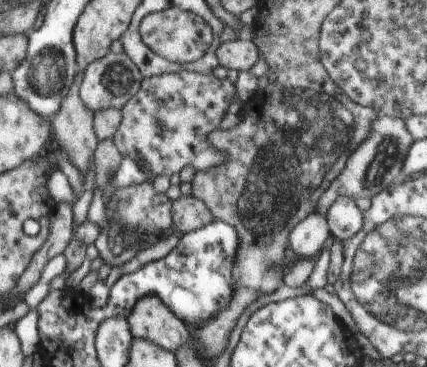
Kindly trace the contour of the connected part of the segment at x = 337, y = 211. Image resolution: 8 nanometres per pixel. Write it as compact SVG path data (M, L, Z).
M345 195L338 196L325 215L332 240L351 238L361 230L364 221L363 212L357 207L355 199Z

